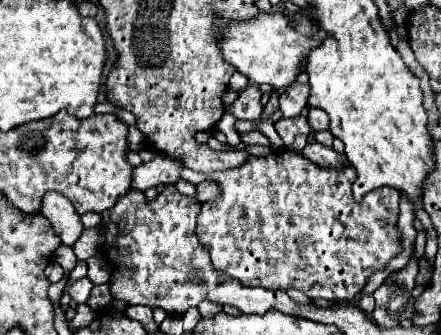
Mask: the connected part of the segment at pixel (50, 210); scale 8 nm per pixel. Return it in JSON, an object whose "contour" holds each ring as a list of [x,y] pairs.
{"contour":[[[45,193],[41,201],[41,213],[49,219],[51,227],[65,245],[73,245],[81,237],[83,225],[79,221],[79,213],[61,193]]]}

